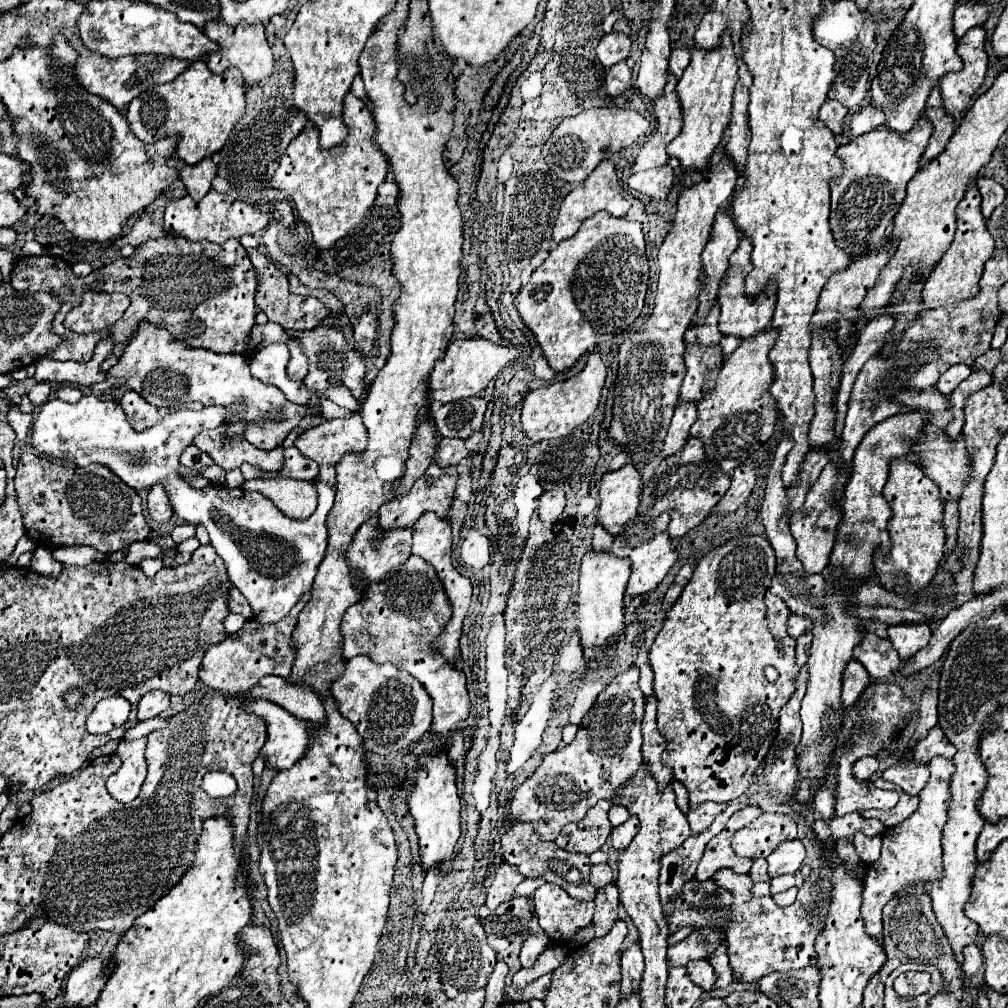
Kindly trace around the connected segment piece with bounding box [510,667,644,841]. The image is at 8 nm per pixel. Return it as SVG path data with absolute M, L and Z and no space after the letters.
M630 667L598 695L580 723L576 739L548 753L536 773L516 789L510 805L514 821L530 821L542 841L554 841L564 825L580 821L600 799L612 799L616 789L642 765L642 715L644 695L638 687L638 669Z

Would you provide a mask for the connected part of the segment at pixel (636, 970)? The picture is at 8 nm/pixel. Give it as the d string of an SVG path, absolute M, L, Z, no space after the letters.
M634 943L622 955L622 979L620 979L620 999L628 999L634 991L640 989L640 977L644 971L644 955L638 943Z

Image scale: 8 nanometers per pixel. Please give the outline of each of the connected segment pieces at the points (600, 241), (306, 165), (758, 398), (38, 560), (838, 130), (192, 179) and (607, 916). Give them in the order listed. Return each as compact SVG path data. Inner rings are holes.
M596 213L580 225L574 237L564 239L554 251L550 251L550 257L530 275L530 281L516 295L514 307L526 327L536 335L550 367L554 371L564 371L586 351L594 349L608 337L626 331L636 321L644 307L648 269L642 225L628 219L614 219L608 213Z
M352 91L344 97L344 125L348 127L344 143L332 149L320 149L318 127L308 123L290 141L270 181L272 187L284 189L296 203L298 215L310 227L314 245L318 249L330 249L364 219L366 211L376 199L378 185L386 179L388 173L388 161L372 141L376 133L372 113Z
M774 329L760 331L752 339L744 339L742 345L724 361L712 393L704 393L704 401L698 405L696 423L690 429L692 437L698 437L706 447L706 457L716 461L726 473L742 465L754 451L766 443L778 419L778 409L774 397L768 395L768 387L774 379L772 363L768 361L768 351L776 343L778 333Z
M37 547L34 551L29 568L41 575L48 577L58 577L64 569L62 563L52 557L52 553L46 547Z
M828 99L822 109L820 109L820 119L824 121L824 125L834 133L834 135L842 135L844 133L844 117L846 117L848 109L844 105L840 105L838 101Z
M202 159L196 165L186 165L184 161L178 161L176 169L192 199L202 199L210 191L210 181L216 175L216 165L212 163L212 159Z
M614 883L598 889L598 895L594 899L596 911L594 911L594 929L596 929L596 939L604 937L614 921L618 919L618 889Z

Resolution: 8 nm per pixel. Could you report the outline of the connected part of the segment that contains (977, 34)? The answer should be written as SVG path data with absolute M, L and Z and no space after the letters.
M982 27L966 31L966 35L958 41L958 55L964 61L962 71L946 73L940 79L942 99L950 115L960 115L968 107L974 91L984 81L984 75L988 71L988 55L984 43L986 31Z

